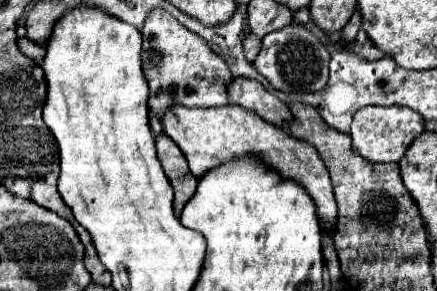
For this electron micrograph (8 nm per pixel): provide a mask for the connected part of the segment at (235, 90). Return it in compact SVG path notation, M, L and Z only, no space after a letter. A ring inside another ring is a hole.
M242 77L234 79L228 87L228 97L232 105L250 109L276 127L284 127L288 121L292 121L292 113L288 105L282 103L276 95L268 93L258 81L250 81Z

